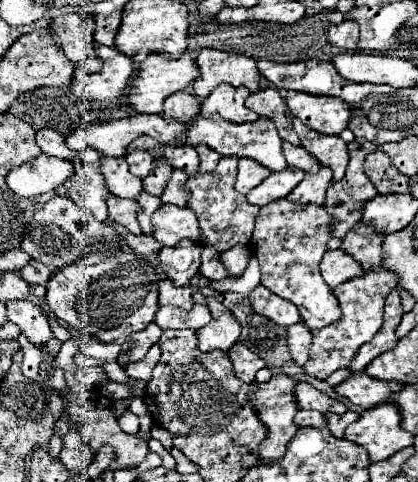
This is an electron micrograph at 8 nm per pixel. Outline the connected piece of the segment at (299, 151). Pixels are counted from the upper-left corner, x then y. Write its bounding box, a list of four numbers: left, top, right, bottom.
[284,141,322,173]

